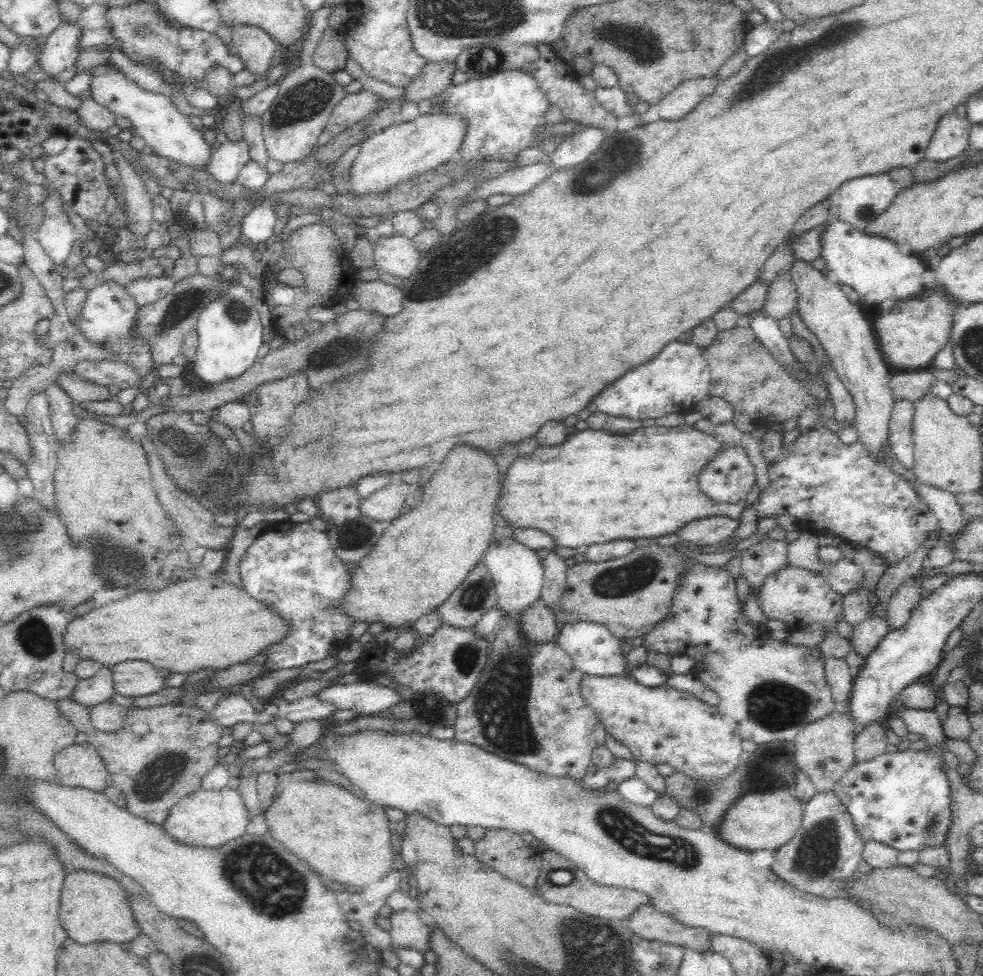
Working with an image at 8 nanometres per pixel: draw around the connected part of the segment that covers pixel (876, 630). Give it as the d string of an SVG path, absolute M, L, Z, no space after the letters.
M868 614L862 622L856 622L852 626L852 640L850 640L849 646L851 647L849 648L866 660L884 636L888 634L889 626L886 618L882 619L876 615Z

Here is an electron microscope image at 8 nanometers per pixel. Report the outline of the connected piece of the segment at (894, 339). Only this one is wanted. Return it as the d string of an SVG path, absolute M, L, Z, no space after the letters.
M932 282L932 287L934 287L934 292L931 295L928 295L926 299L914 299L912 302L908 303L898 303L893 306L893 309L889 314L881 314L880 316L876 316L876 322L871 322L873 329L876 330L877 333L877 345L880 350L880 354L882 355L882 360L888 365L890 371L894 372L910 372L910 371L918 371L924 368L930 368L933 359L935 358L936 354L944 348L944 346L949 341L951 335L951 327L953 326L953 317L952 314L958 308L958 304L953 304L946 295L941 294L940 290L935 288L935 285Z

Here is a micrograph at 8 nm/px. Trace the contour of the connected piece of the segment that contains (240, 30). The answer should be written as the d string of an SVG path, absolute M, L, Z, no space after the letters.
M232 24L230 49L240 55L246 69L264 77L280 58L277 42L263 29L254 24Z

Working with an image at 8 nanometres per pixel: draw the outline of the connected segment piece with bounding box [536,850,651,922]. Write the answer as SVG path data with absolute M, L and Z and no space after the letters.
M543 851L542 870L537 878L537 888L540 894L552 904L564 904L575 908L588 916L609 918L625 922L630 919L640 907L651 904L651 896L646 892L632 888L600 884L592 880L583 868L562 856L559 852Z

